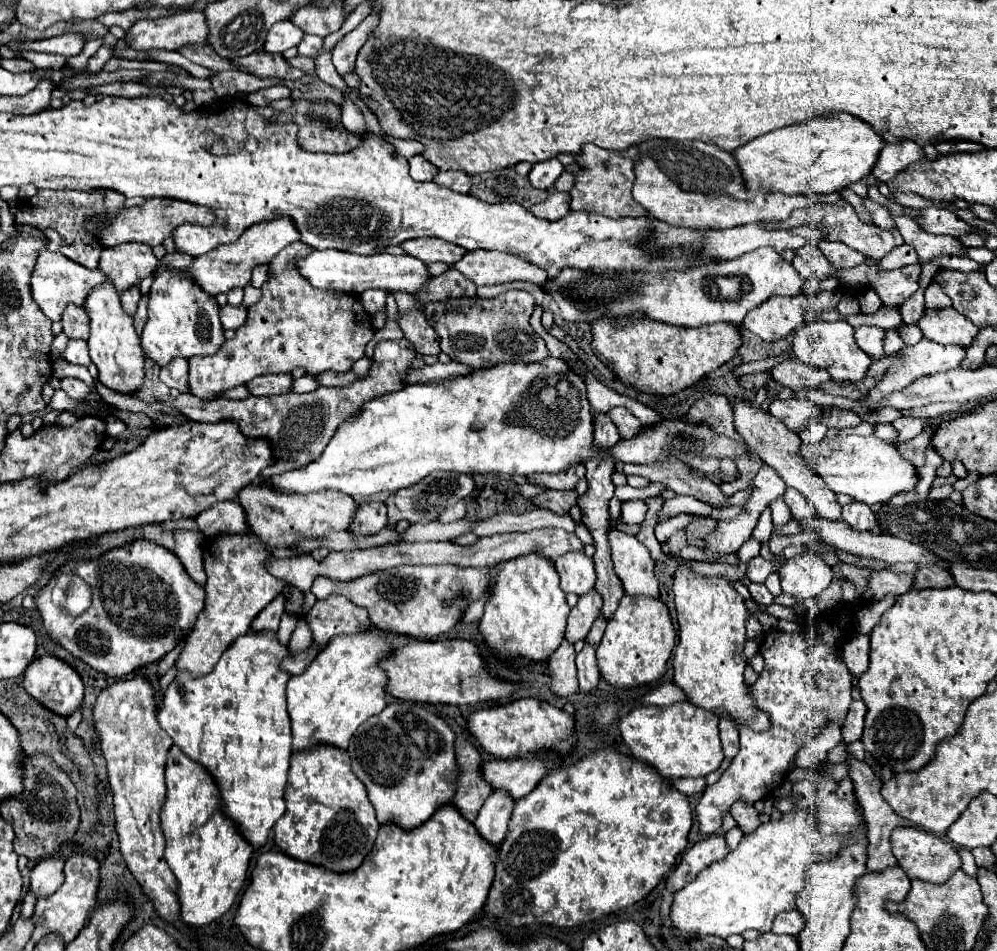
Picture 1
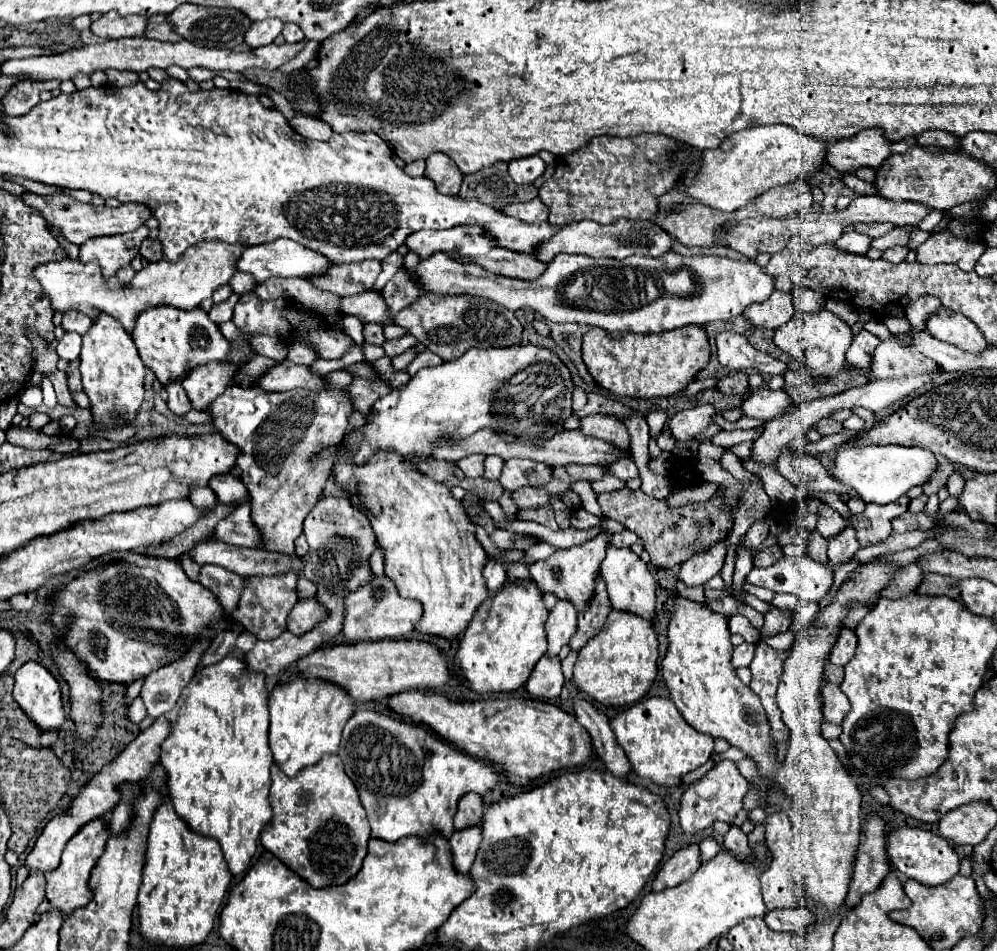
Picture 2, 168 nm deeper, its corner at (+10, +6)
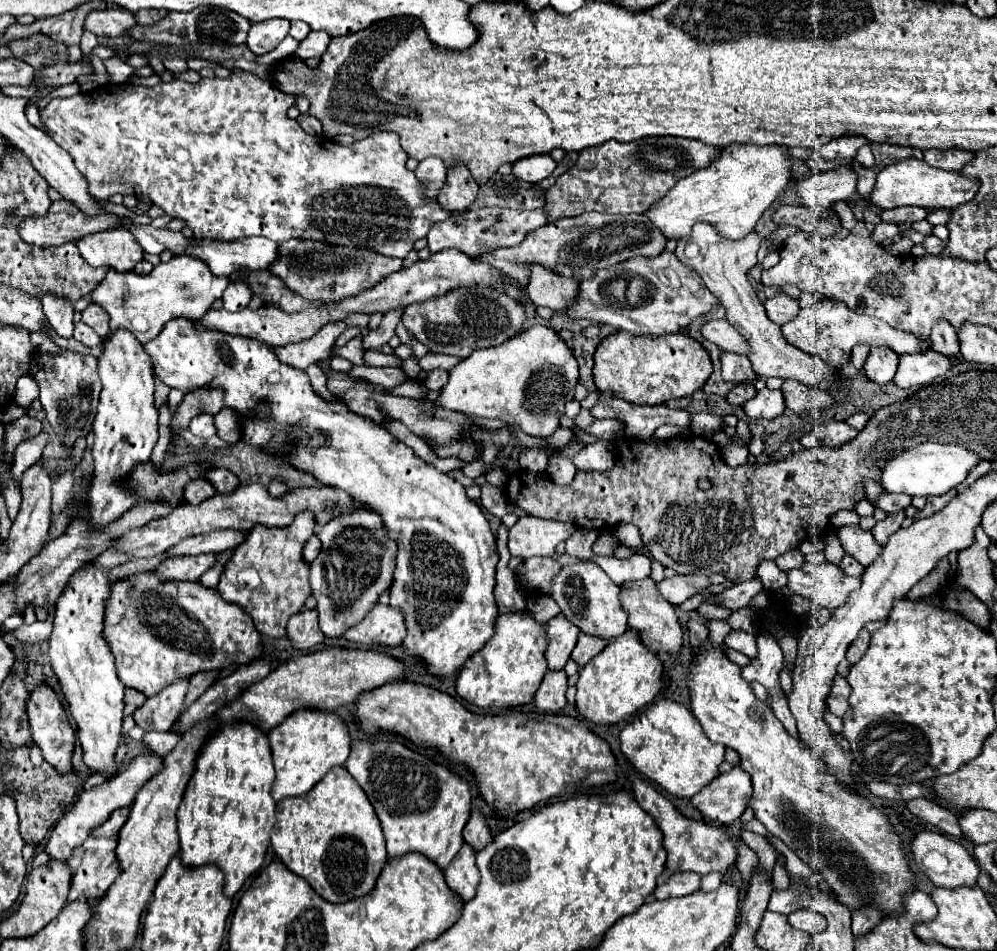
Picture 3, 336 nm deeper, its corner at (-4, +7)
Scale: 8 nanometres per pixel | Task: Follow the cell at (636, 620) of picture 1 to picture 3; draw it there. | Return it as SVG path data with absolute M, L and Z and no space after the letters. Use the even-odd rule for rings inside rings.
M633 629L615 637L579 671L575 707L579 715L595 725L613 725L649 705L661 689L661 661L635 635Z

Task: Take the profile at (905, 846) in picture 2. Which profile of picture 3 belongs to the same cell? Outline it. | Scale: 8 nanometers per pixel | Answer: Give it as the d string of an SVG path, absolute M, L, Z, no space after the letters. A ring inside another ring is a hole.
M923 831L913 839L911 849L913 849L915 863L933 881L935 887L957 889L957 887L973 887L973 885L977 885L979 865L967 853L967 849L961 843L957 843L955 839L951 839L947 835L941 835L941 833L933 833L933 831Z

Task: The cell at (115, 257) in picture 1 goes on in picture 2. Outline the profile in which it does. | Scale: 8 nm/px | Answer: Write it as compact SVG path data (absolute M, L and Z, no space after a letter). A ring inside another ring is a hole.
M141 226L135 232L117 234L117 236L101 236L91 238L85 244L81 244L79 260L91 262L97 260L105 276L113 276L119 268L129 266L131 260L139 254L143 238L149 236L149 230Z

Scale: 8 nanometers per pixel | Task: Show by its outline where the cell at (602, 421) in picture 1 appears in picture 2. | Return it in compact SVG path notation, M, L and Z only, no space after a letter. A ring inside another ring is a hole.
M597 576L593 600L579 614L577 632L573 634L569 646L573 650L581 650L587 644L587 640L591 640L603 628L609 610L611 610L611 604L609 604L609 594L605 592L605 580L601 580L601 576Z

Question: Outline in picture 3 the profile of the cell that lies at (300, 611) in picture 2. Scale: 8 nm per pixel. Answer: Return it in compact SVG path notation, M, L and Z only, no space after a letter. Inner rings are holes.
M299 611L287 623L287 637L299 651L309 651L323 641L323 633L317 625L317 611Z

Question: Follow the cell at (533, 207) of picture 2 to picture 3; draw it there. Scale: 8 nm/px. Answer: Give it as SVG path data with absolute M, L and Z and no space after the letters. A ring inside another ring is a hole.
M485 207L485 209L455 213L455 215L451 215L451 219L435 223L431 227L431 231L427 233L427 241L429 241L431 253L439 253L447 247L453 247L457 251L463 251L465 255L479 257L479 255L483 255L483 251L517 245L523 241L525 233L535 231L543 225L547 225L547 215L543 213L543 209L515 211L515 209L501 209L501 207Z

